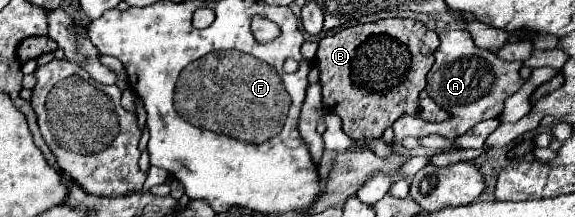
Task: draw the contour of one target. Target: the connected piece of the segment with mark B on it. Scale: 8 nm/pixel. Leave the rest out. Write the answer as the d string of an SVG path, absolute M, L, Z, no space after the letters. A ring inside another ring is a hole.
M381 19L355 25L327 35L319 43L315 63L321 71L323 105L343 121L343 131L351 139L381 137L403 115L419 115L425 121L445 121L449 113L441 111L431 99L419 97L425 89L425 77L433 65L433 53L439 47L435 31L413 19ZM395 39L405 39L405 45Z

